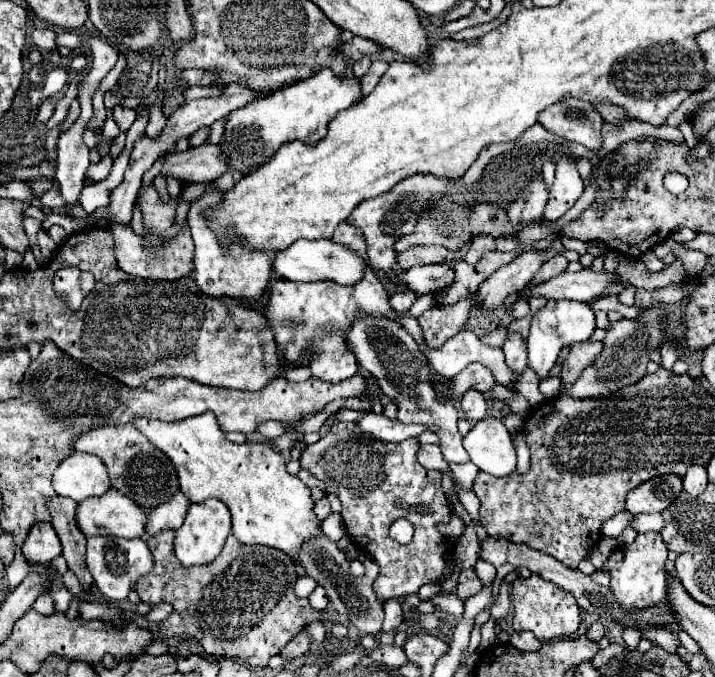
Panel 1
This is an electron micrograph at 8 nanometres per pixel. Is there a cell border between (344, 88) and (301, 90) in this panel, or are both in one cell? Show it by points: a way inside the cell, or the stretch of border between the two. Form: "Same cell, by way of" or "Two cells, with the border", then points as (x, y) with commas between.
Same cell, by way of (321, 105)

